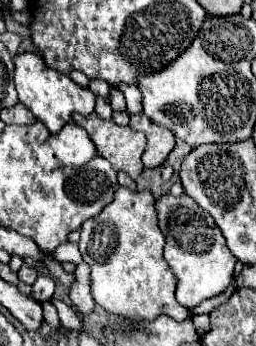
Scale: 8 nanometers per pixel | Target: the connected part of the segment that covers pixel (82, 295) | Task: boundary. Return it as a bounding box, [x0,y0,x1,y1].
[70,263,94,317]

